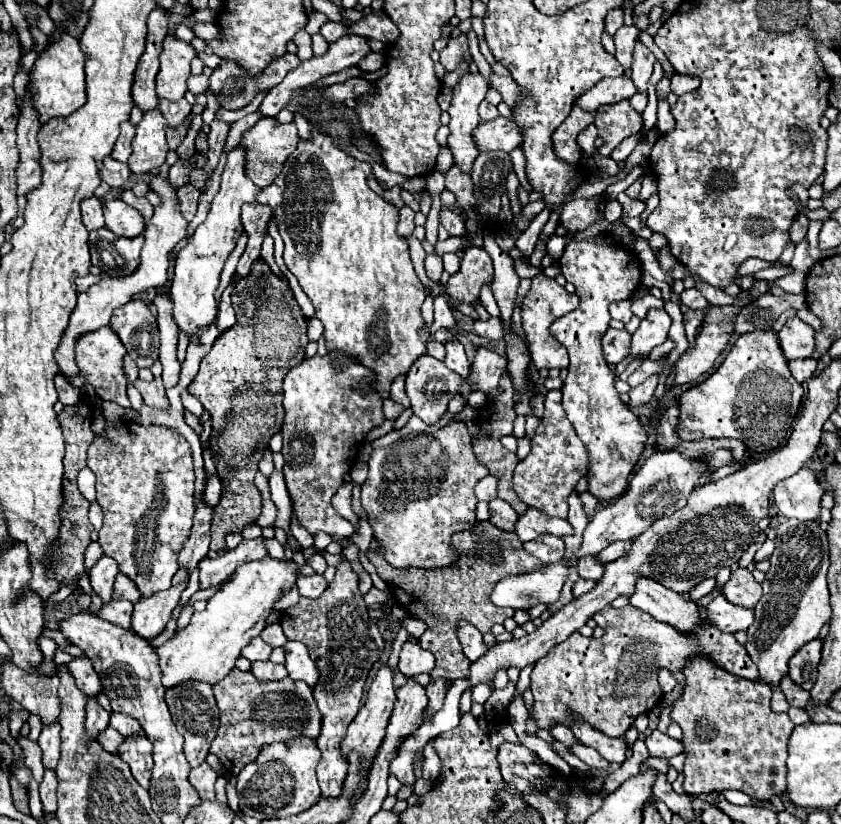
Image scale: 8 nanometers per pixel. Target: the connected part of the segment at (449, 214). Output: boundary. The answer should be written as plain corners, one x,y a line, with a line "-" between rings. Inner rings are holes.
441,208
441,222
450,236
459,237
465,234
465,220
457,212
449,208

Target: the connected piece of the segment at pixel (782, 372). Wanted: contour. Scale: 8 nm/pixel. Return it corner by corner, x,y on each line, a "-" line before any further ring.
773,330
741,334
723,364
705,382
681,394
677,432
683,440
699,440
703,436
739,438
751,452
765,454
787,438
801,396
803,388
787,368
779,336

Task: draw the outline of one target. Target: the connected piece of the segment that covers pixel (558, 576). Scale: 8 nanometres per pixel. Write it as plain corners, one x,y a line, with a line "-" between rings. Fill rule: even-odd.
565,560
545,566
539,572
509,576
497,582
491,592
491,600
497,606
509,606
515,610
529,610
537,602
555,602
565,582

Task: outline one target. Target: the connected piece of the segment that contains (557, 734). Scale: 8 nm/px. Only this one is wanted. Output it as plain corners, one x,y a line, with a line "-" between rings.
555,724
555,726
553,726
549,732
551,732
551,736
553,736
555,740
563,742
565,746
569,746
569,744
577,742
577,738
575,738
573,734
569,734
569,728
567,728
565,724

